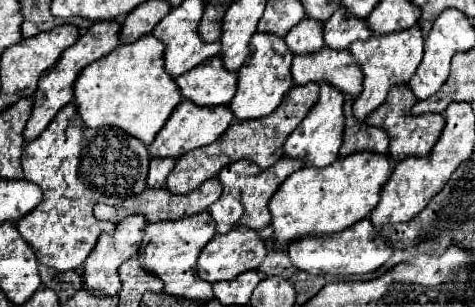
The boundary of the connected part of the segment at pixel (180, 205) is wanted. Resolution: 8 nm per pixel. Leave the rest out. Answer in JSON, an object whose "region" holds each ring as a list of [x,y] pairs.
{"region":[[[211,178],[207,182],[201,184],[201,188],[193,190],[191,194],[171,194],[167,188],[147,188],[145,192],[137,194],[137,196],[131,196],[127,198],[121,206],[105,206],[105,204],[97,204],[95,206],[95,216],[99,220],[109,220],[109,222],[115,222],[119,224],[123,218],[127,218],[129,214],[143,214],[147,218],[147,222],[161,222],[161,220],[177,220],[177,218],[185,218],[185,216],[193,216],[193,214],[199,214],[199,212],[205,212],[215,200],[219,200],[221,196],[221,182],[219,178]]]}

